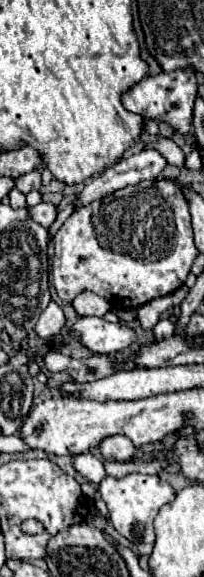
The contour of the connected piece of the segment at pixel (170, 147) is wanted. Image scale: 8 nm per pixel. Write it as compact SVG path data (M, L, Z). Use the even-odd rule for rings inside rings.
M157 138L155 142L149 142L149 144L145 144L145 148L153 148L153 150L159 150L165 158L167 158L167 162L169 164L173 164L173 166L179 166L179 168L183 168L183 162L185 162L185 154L183 154L183 150L173 142L173 140L169 140L169 138Z

